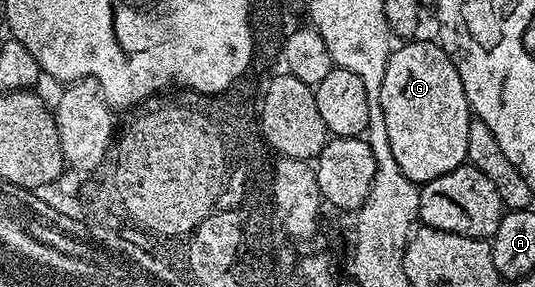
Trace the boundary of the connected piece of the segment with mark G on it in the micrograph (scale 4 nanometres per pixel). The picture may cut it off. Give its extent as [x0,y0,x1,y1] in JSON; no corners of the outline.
[377,40,472,183]

